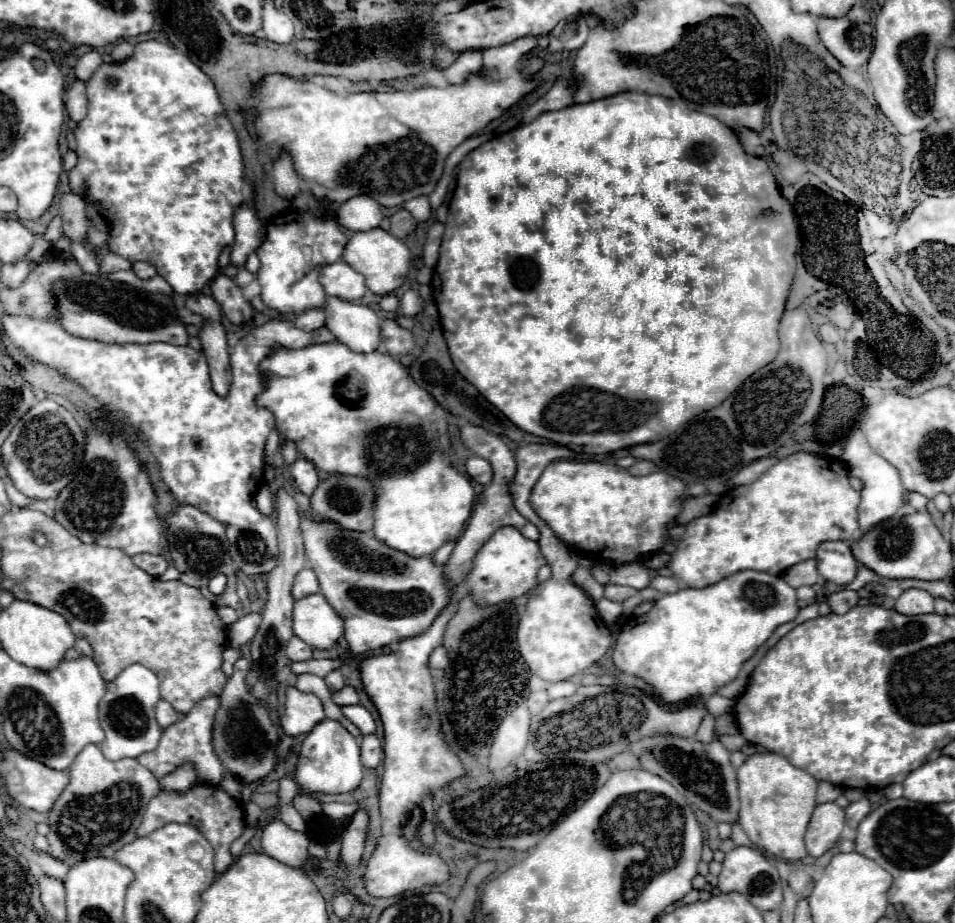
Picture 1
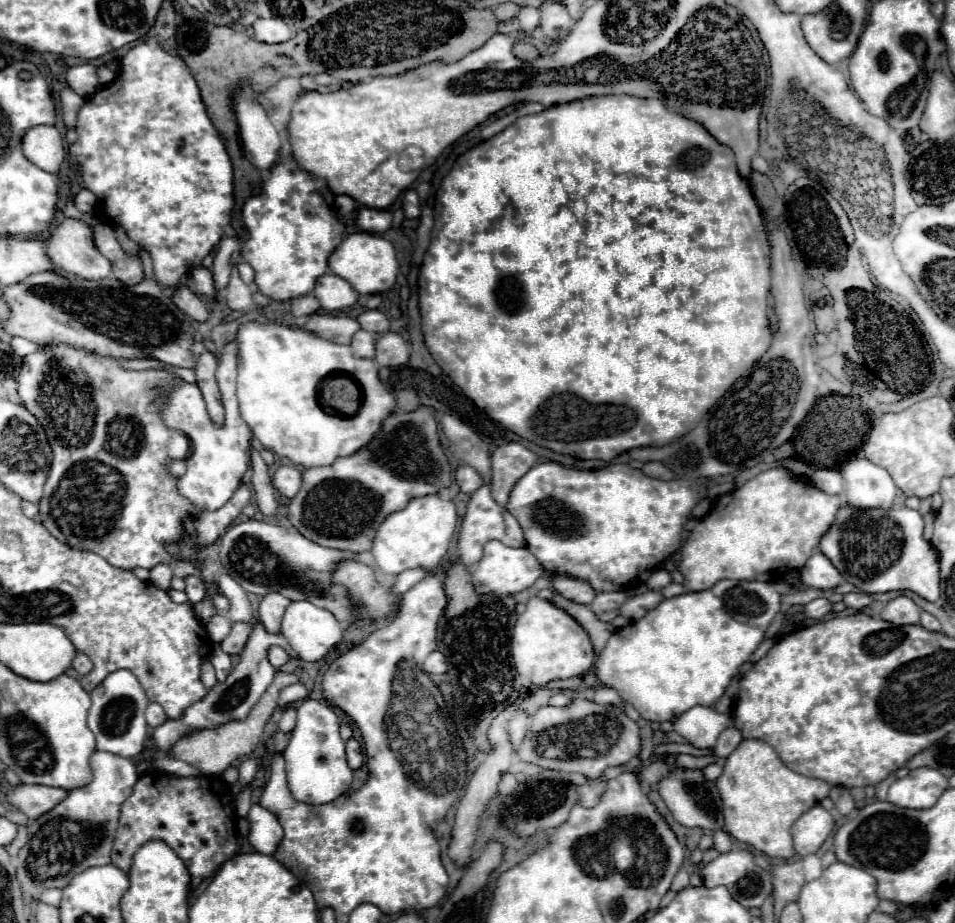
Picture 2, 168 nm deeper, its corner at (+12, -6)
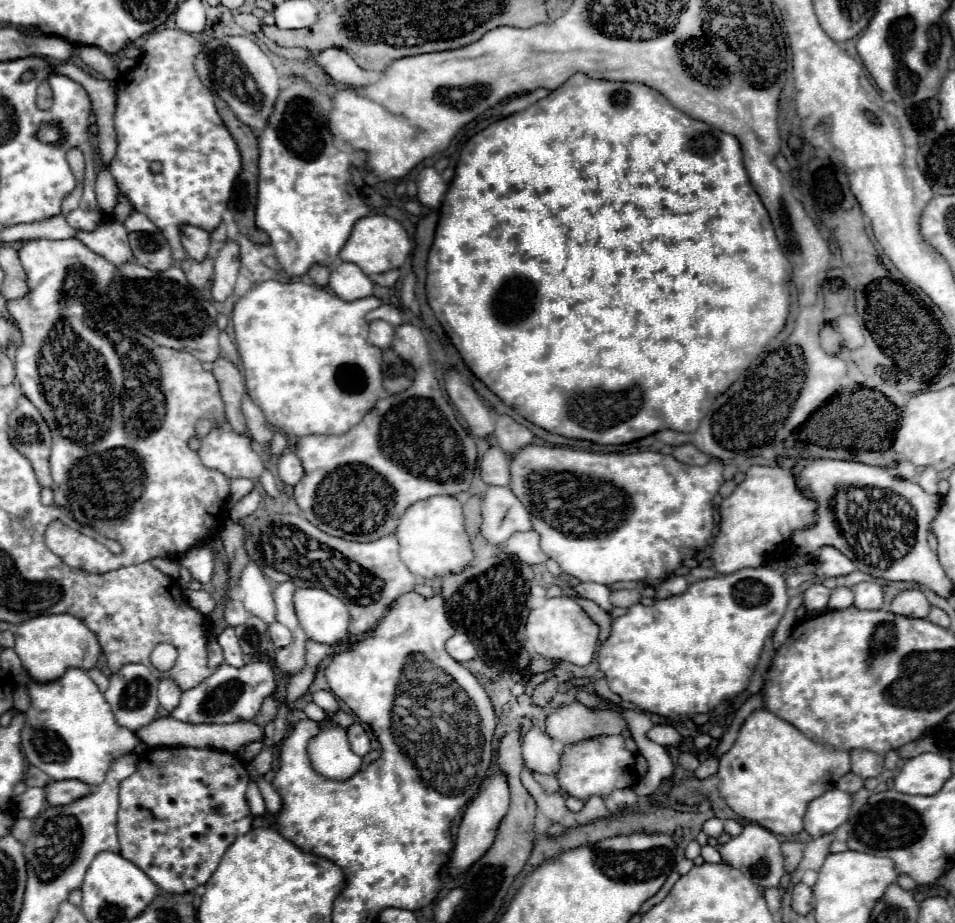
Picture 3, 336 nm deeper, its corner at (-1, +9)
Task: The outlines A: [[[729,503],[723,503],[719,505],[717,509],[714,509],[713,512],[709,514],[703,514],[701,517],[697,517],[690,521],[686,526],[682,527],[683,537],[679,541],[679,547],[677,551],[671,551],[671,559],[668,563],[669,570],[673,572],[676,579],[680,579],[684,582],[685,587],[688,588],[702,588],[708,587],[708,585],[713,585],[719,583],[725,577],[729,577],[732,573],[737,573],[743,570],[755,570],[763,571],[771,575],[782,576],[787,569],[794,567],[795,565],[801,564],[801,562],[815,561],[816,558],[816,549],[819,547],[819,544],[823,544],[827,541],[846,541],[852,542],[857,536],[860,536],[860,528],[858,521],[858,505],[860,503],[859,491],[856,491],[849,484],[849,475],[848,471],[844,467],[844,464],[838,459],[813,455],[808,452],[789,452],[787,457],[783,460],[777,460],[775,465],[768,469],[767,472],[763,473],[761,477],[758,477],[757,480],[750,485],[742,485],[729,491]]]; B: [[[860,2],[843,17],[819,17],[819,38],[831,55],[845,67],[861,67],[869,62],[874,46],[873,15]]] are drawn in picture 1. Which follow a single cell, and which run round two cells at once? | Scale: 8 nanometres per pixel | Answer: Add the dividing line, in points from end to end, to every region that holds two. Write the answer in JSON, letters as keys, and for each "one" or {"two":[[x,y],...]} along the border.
{"A":"one","B":"one"}

